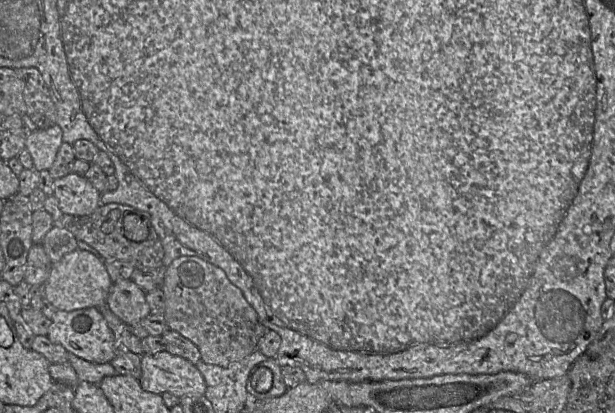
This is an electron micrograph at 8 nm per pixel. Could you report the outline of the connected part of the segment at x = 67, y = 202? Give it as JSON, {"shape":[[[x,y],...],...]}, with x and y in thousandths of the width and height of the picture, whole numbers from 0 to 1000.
{"shape":[[[122,419],[88,436],[86,462],[102,518],[141,523],[163,499],[163,467],[137,426]]]}

